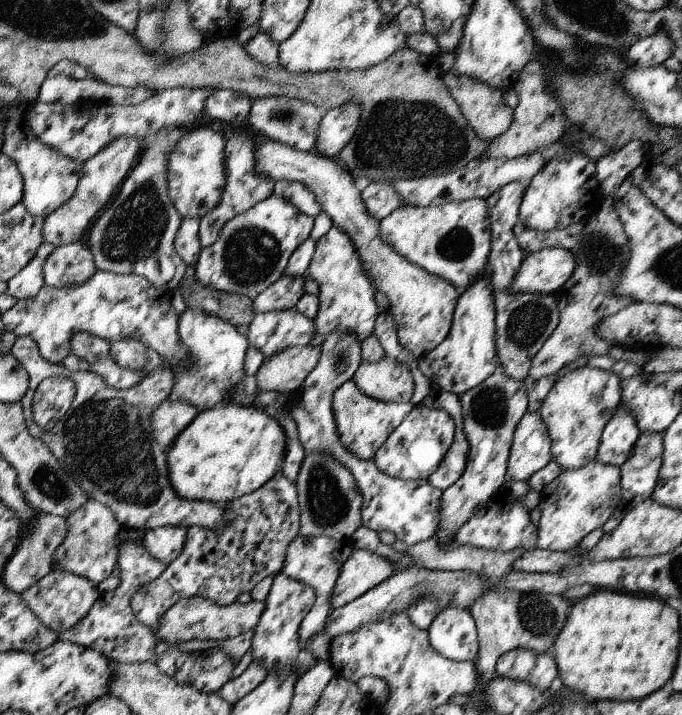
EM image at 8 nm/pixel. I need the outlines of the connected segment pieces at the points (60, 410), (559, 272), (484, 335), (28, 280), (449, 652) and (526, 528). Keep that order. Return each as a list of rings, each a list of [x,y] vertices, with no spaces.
[[[52,376],[44,379],[33,396],[33,419],[44,429],[52,430],[72,409],[75,396],[76,384],[72,378]]]
[[[545,248],[522,260],[514,274],[510,292],[514,294],[554,294],[572,276],[578,260],[565,248]]]
[[[490,270],[480,272],[476,280],[470,282],[468,288],[460,291],[448,336],[428,354],[417,359],[420,372],[424,373],[438,391],[447,391],[462,397],[464,392],[484,382],[500,367],[500,358],[496,350],[496,306],[490,278],[492,278]]]
[[[45,240],[40,246],[35,258],[22,270],[7,282],[6,293],[13,295],[17,300],[30,300],[36,298],[40,290],[46,284],[43,274],[44,265],[52,256],[55,246]]]
[[[449,605],[427,628],[430,646],[453,661],[474,661],[479,651],[477,628],[467,607]]]
[[[505,487],[488,499],[488,502],[458,530],[456,534],[456,543],[470,544],[474,548],[484,548],[484,550],[516,550],[524,548],[526,551],[532,549],[538,538],[537,526],[532,524],[528,510],[524,504],[518,500],[518,497],[510,493]]]

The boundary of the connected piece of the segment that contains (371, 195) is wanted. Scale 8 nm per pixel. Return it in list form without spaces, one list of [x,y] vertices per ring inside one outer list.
[[[372,181],[361,192],[362,202],[374,218],[381,221],[404,203],[399,192],[390,183]]]

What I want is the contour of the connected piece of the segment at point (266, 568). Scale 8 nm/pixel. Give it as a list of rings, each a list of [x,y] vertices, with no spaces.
[[[279,469],[258,490],[226,503],[224,524],[226,526],[214,530],[208,530],[204,526],[188,528],[187,539],[180,556],[175,558],[156,580],[142,586],[142,590],[132,598],[132,610],[142,624],[150,626],[154,631],[158,630],[164,612],[167,612],[180,598],[200,596],[220,606],[231,605],[237,601],[240,594],[250,593],[252,588],[266,576],[280,573],[288,546],[292,544],[292,539],[299,535],[300,507],[296,484],[290,477],[284,476],[284,472]]]

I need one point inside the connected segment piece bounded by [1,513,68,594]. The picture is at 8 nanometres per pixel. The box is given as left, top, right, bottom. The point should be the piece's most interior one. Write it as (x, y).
(33, 560)

